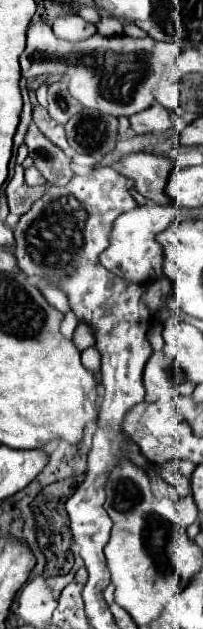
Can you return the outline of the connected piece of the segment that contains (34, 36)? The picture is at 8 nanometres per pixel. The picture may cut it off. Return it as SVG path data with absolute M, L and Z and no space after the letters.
M31 23L27 29L27 47L19 59L21 63L21 75L23 77L35 77L35 75L55 75L55 77L67 77L69 81L69 91L75 95L75 99L87 107L87 109L97 109L107 115L115 117L129 117L135 115L155 103L151 89L155 87L159 73L163 73L165 63L173 61L181 53L181 47L175 43L161 43L151 37L143 39L133 39L127 35L115 35L115 37L103 37L99 33L83 39L83 41L63 41L57 39L47 23Z

